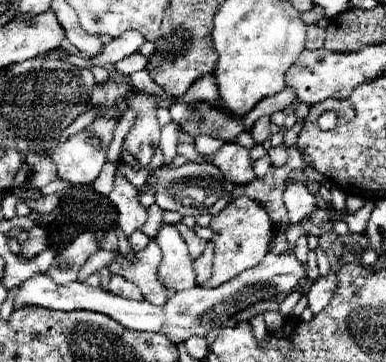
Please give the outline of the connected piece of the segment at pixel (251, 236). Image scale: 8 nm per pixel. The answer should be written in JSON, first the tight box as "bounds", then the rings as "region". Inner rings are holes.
{"bounds":[202,199,276,287],"region":[[[236,199],[232,201],[228,207],[224,207],[218,215],[212,217],[210,229],[214,231],[212,241],[216,243],[216,253],[214,253],[214,271],[212,277],[206,279],[206,283],[202,283],[202,287],[220,287],[222,283],[230,281],[232,277],[240,275],[246,269],[252,269],[254,265],[258,265],[264,255],[268,253],[268,245],[272,235],[276,233],[276,227],[272,223],[272,219],[268,217],[266,209],[262,205],[258,205],[256,201],[252,203],[252,199]]]}

